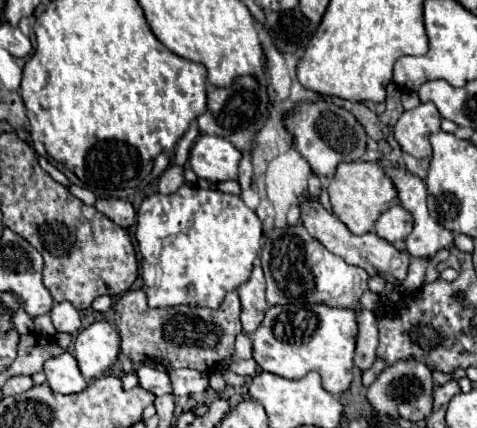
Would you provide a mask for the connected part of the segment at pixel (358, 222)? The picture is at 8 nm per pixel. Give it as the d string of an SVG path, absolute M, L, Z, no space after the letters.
M350 161L350 163L340 163L336 175L330 179L328 193L330 193L330 205L332 213L350 229L354 235L364 235L374 229L376 219L394 203L396 199L396 189L392 181L386 177L384 167L388 161L376 161L376 163L366 163L366 161Z

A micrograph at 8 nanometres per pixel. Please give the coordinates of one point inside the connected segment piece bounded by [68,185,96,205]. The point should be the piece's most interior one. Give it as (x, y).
(84, 195)

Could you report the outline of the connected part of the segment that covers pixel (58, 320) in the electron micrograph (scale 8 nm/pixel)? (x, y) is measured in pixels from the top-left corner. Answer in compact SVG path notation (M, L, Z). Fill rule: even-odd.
M56 303L52 307L52 323L56 327L56 331L60 333L76 333L82 325L80 321L80 313L72 307L72 303Z

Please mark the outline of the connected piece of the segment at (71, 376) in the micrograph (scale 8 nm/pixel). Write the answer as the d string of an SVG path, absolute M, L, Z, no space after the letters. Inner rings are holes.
M64 351L60 357L44 363L44 373L46 373L48 385L56 393L72 395L72 393L80 393L88 387L88 381L82 377L82 373L78 369L76 357L68 351Z

